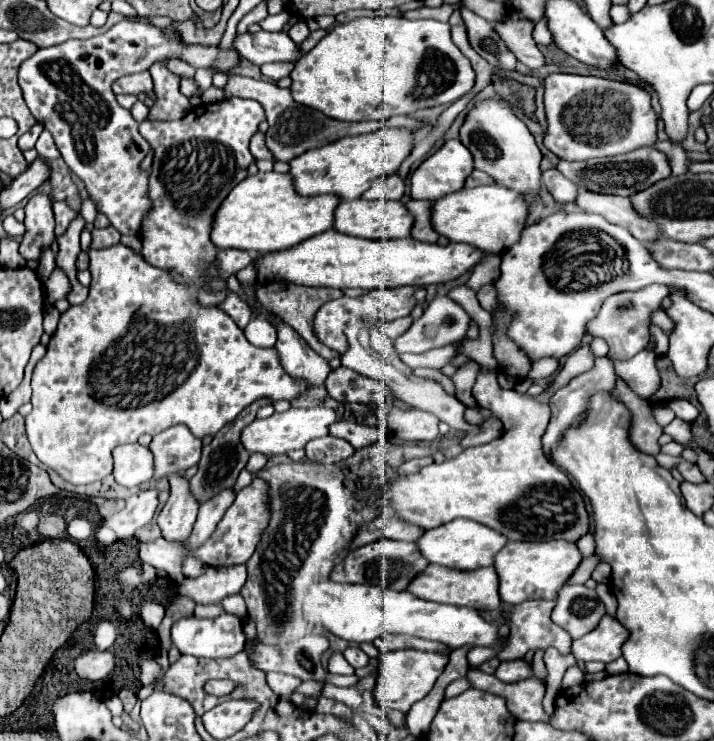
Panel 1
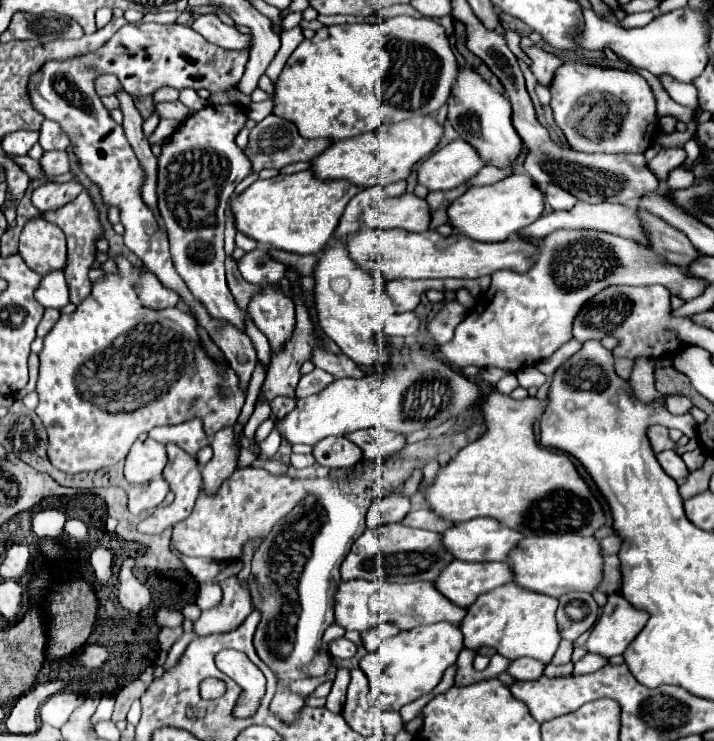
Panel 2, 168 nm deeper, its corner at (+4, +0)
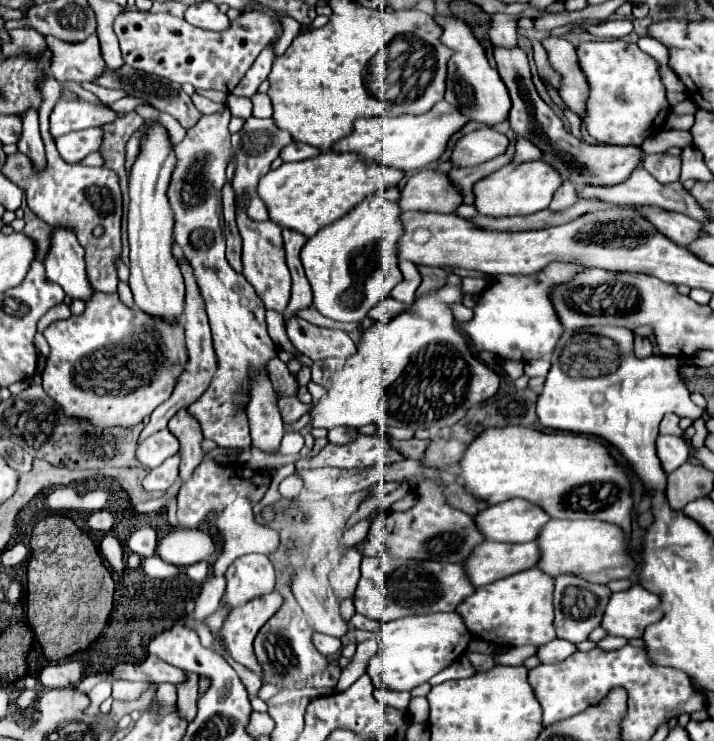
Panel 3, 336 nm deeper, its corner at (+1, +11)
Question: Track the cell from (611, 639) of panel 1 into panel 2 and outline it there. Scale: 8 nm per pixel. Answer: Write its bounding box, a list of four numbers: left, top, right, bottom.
[584,594,646,658]

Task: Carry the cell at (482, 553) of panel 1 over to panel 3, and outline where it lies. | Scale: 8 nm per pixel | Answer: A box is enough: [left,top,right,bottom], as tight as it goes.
[475,499,549,543]

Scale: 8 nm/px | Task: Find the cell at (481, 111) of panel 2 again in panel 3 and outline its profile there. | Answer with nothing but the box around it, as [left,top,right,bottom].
[433,15,511,127]

